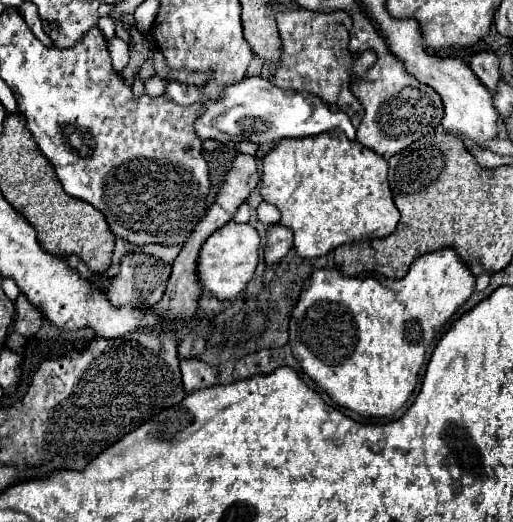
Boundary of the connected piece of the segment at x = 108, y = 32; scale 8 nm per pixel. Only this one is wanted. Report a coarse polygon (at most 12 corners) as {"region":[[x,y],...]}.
{"region":[[115,16],[99,18],[97,26],[105,40],[115,34]]}

